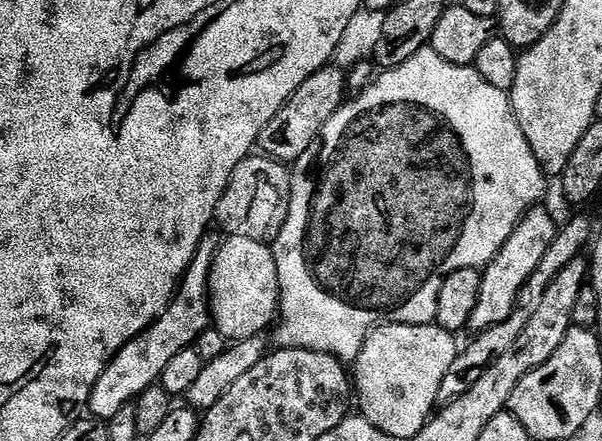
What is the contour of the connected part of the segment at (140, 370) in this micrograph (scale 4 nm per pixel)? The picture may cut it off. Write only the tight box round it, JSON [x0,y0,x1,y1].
[88,269,210,422]

